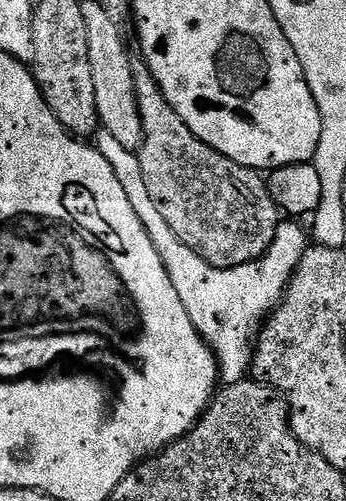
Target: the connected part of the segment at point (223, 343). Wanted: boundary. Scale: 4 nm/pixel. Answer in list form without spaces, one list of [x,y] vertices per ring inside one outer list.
[[[104,130],[96,133],[95,146],[99,150],[99,154],[103,154],[103,158],[107,158],[107,162],[111,162],[111,170],[115,170],[115,178],[119,178],[119,183],[123,185],[123,191],[126,192],[127,199],[131,201],[131,207],[135,209],[135,214],[139,214],[139,222],[143,222],[155,250],[159,250],[159,258],[163,258],[163,266],[171,278],[171,286],[175,286],[175,290],[179,290],[179,298],[187,310],[187,318],[191,318],[195,330],[205,339],[205,343],[213,351],[213,356],[217,359],[220,383],[222,385],[234,384],[246,379],[251,372],[255,337],[269,313],[281,303],[285,287],[288,286],[289,280],[293,277],[293,271],[303,258],[307,247],[306,229],[304,232],[297,225],[300,223],[297,222],[289,222],[293,224],[278,223],[275,230],[275,242],[271,242],[269,251],[255,262],[247,262],[243,266],[235,266],[234,268],[216,268],[203,258],[199,258],[199,254],[195,254],[195,250],[191,250],[191,246],[183,246],[183,242],[179,242],[175,230],[171,230],[171,226],[167,226],[163,214],[159,214],[159,210],[155,210],[155,202],[151,198],[151,193],[147,191],[147,185],[143,182],[143,170],[139,167],[136,151],[122,146],[112,134],[107,134]]]

